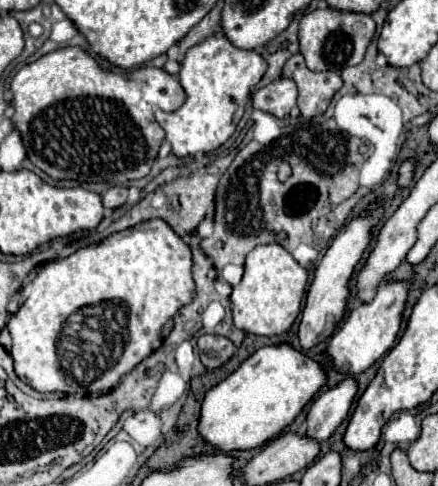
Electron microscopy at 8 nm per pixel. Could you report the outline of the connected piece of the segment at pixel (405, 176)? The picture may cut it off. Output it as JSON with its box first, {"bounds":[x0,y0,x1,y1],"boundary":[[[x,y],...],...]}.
{"bounds":[397,161,415,187],"boundary":[[[405,161],[405,163],[401,165],[399,179],[397,179],[397,185],[399,185],[399,187],[405,187],[405,185],[409,185],[409,181],[411,181],[411,177],[413,177],[413,169],[415,169],[413,161]]]}

